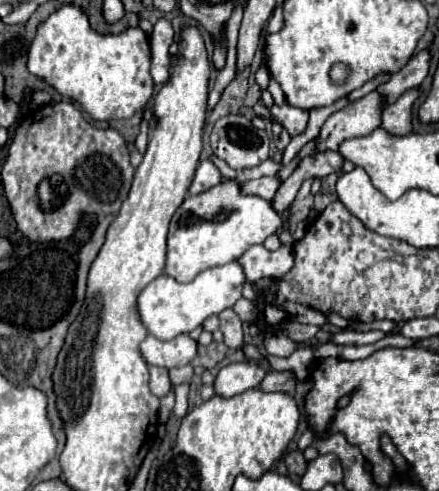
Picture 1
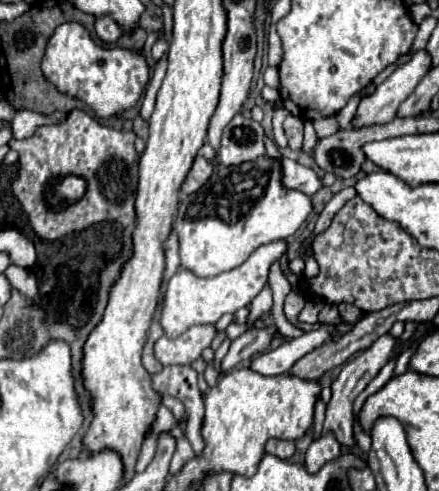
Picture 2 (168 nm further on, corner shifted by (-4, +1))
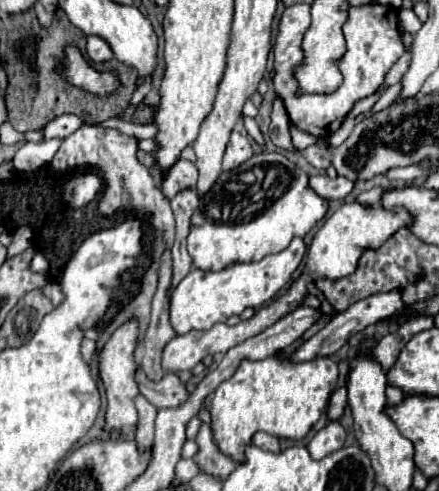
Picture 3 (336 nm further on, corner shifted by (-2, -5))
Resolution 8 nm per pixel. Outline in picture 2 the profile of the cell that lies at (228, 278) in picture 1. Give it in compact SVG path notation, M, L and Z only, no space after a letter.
M277 240L271 244L265 244L257 248L249 260L245 260L241 266L223 272L213 278L199 278L191 270L181 268L167 284L165 302L163 302L163 316L161 326L167 336L175 338L183 334L187 328L197 324L215 324L223 314L233 314L235 310L249 306L251 300L263 290L269 278L269 268L273 262L279 262L281 256L287 254L287 242Z

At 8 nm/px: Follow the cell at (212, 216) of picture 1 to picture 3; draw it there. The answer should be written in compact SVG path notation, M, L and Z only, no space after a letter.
M261 152L239 168L223 172L209 194L199 196L187 250L193 266L205 272L225 270L237 262L259 262L267 254L285 250L295 236L303 238L325 212L327 200L309 188L305 172L279 152Z

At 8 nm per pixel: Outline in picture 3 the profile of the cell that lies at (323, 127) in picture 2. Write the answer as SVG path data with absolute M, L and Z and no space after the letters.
M395 84L395 86L387 88L387 90L381 94L381 98L377 100L377 104L375 104L369 112L359 114L359 118L357 118L357 120L363 120L363 118L367 118L367 116L371 116L371 114L375 114L375 112L381 112L381 110L385 110L387 106L391 106L391 102L399 96L399 90L401 90L401 84Z

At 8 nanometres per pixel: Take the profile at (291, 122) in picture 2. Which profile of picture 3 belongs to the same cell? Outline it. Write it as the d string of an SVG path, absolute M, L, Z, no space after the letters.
M291 126L291 140L293 140L293 146L297 150L305 150L307 146L311 146L311 144L317 142L317 138L313 134L305 134L303 130L297 130L295 126Z

